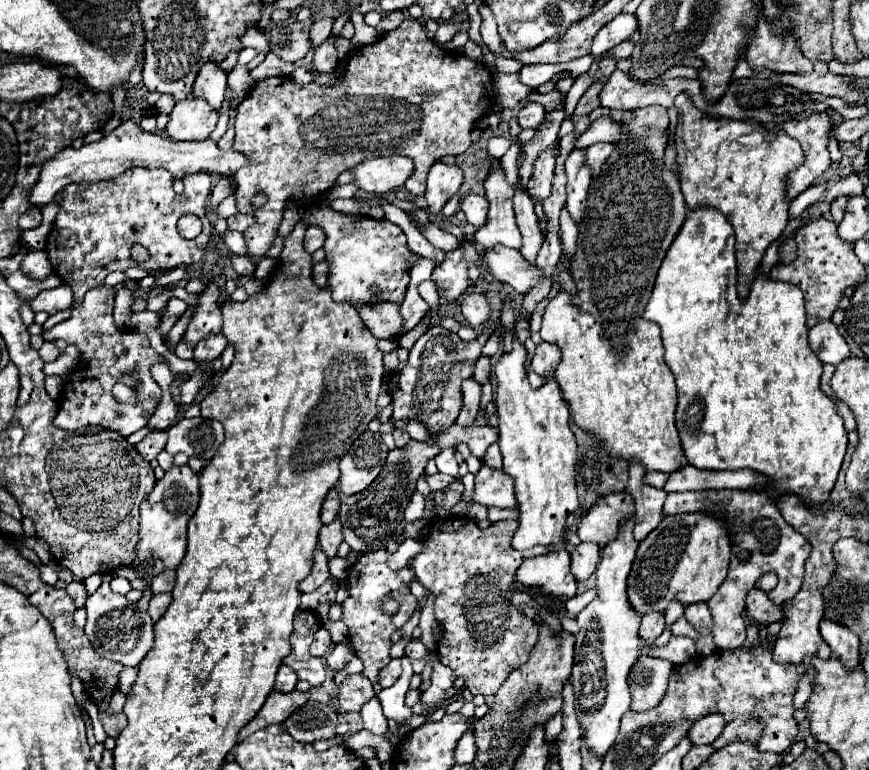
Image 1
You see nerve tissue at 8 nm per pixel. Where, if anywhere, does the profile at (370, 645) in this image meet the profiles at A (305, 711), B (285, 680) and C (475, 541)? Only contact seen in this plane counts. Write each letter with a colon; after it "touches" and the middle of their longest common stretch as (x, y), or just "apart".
A: apart
B: apart
C: touches (413, 570)

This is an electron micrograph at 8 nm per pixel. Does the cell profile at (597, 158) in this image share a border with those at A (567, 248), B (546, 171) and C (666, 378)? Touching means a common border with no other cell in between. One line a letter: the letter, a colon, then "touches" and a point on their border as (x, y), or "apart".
A: apart
B: apart
C: touches (605, 161)

